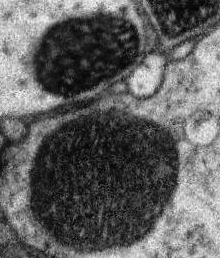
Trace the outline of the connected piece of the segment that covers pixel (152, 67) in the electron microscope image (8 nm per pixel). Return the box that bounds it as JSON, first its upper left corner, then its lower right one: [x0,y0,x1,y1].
[128,53,170,98]

